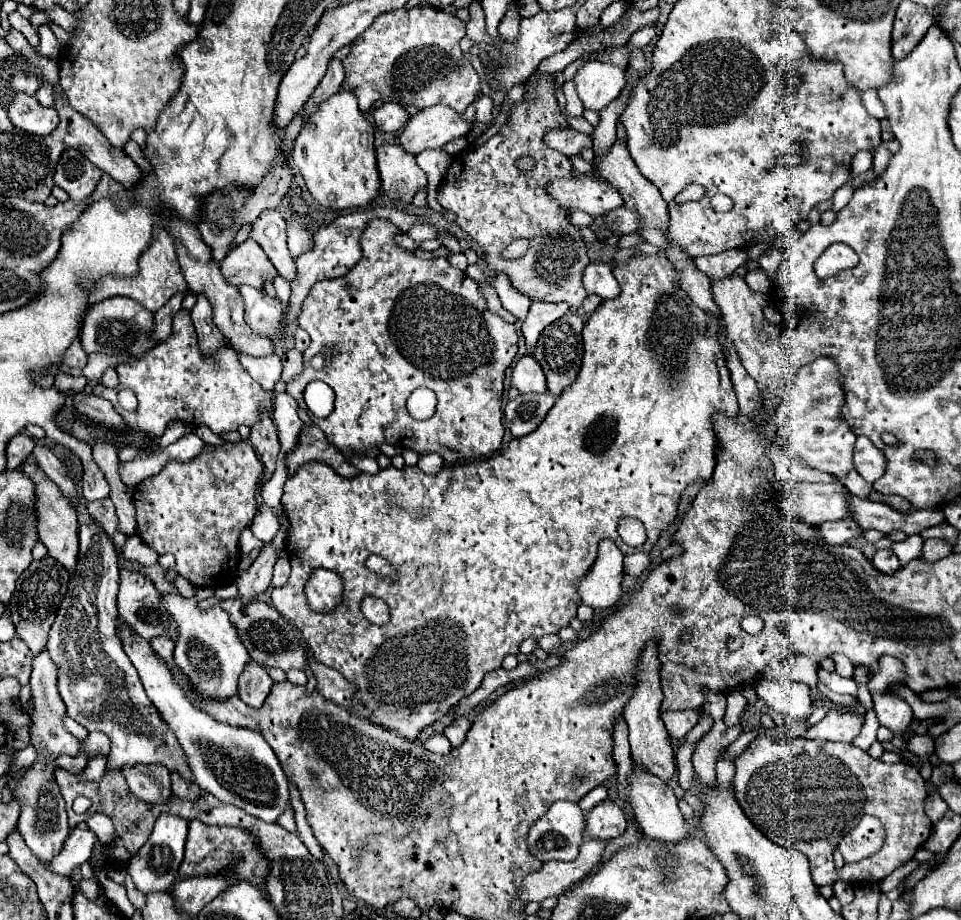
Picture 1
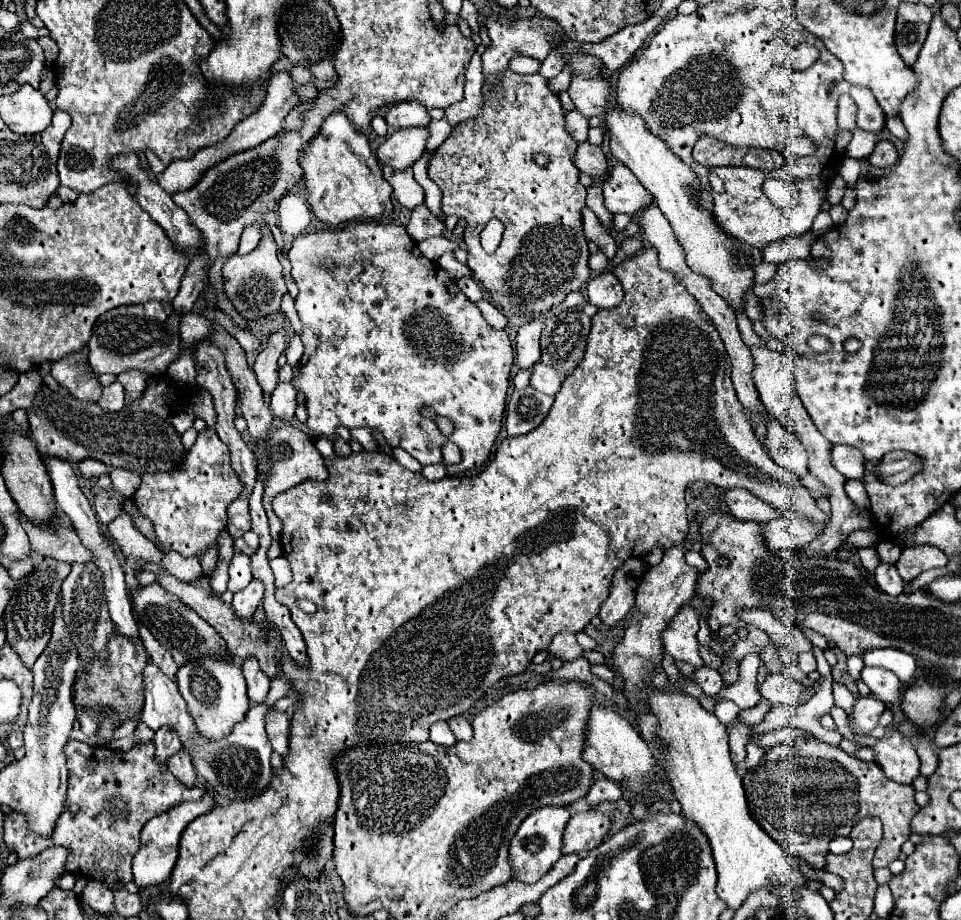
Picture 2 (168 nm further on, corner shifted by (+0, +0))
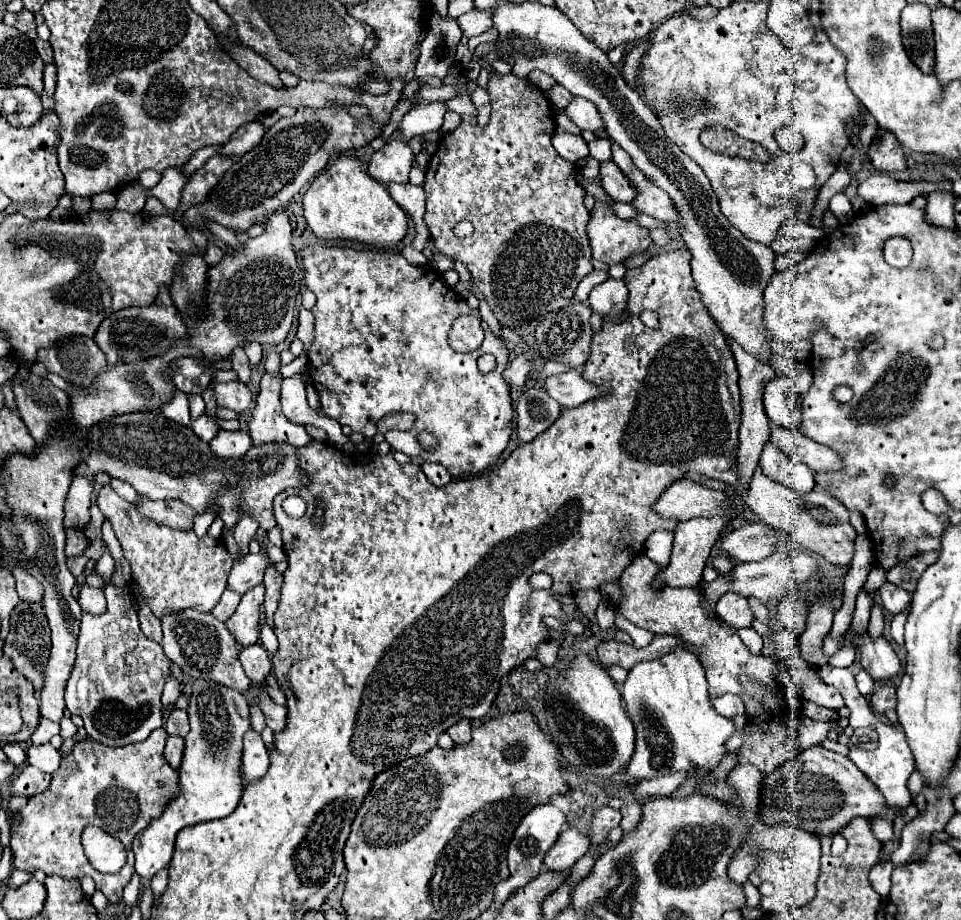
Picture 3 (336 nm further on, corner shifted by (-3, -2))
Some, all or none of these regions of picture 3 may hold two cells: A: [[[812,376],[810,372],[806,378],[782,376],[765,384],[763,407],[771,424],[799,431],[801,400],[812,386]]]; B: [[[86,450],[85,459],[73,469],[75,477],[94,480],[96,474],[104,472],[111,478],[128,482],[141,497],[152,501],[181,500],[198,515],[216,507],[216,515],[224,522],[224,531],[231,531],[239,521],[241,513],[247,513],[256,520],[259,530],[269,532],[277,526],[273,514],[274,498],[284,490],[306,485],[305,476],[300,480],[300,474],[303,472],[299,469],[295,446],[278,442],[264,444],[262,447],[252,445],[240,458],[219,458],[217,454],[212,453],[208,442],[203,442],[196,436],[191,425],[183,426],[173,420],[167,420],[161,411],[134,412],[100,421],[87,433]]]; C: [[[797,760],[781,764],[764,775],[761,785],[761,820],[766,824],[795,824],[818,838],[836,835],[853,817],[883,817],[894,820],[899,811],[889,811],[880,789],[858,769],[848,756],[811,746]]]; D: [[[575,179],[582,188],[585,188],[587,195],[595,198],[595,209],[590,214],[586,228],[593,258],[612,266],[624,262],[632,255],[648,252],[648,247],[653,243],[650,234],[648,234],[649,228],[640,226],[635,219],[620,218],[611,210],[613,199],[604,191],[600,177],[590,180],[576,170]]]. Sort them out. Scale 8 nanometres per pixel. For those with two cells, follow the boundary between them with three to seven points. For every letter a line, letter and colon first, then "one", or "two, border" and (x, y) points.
A: one
B: one
C: one
D: one

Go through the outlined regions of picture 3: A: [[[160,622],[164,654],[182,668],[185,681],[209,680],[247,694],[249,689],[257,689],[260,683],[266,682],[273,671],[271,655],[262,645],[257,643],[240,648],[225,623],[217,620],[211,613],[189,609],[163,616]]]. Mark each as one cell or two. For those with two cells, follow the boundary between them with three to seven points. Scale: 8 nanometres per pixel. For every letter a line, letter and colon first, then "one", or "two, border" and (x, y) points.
A: two, border (240, 648), (238, 651), (239, 663), (252, 687)

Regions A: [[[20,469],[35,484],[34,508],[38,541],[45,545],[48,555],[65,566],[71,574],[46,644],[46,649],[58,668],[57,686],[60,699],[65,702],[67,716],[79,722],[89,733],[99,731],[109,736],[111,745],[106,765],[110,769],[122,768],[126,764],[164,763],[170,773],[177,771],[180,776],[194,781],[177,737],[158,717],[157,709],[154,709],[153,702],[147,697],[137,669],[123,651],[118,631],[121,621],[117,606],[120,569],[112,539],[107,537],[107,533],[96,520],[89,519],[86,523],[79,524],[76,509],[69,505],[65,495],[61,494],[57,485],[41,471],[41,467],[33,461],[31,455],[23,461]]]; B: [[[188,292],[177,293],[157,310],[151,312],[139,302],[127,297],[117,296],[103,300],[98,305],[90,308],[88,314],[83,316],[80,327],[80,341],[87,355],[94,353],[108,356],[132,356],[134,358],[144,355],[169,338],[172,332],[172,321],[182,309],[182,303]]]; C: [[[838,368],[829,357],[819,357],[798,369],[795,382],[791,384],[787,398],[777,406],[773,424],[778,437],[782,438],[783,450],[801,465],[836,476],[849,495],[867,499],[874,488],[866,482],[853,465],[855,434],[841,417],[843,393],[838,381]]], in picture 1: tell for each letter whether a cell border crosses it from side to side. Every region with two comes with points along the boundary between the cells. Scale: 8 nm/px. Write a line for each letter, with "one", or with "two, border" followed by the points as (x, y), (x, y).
A: two, border (80, 525), (77, 533), (78, 553), (76, 564), (71, 574)
B: two, border (154, 312), (151, 335), (158, 342)
C: one

